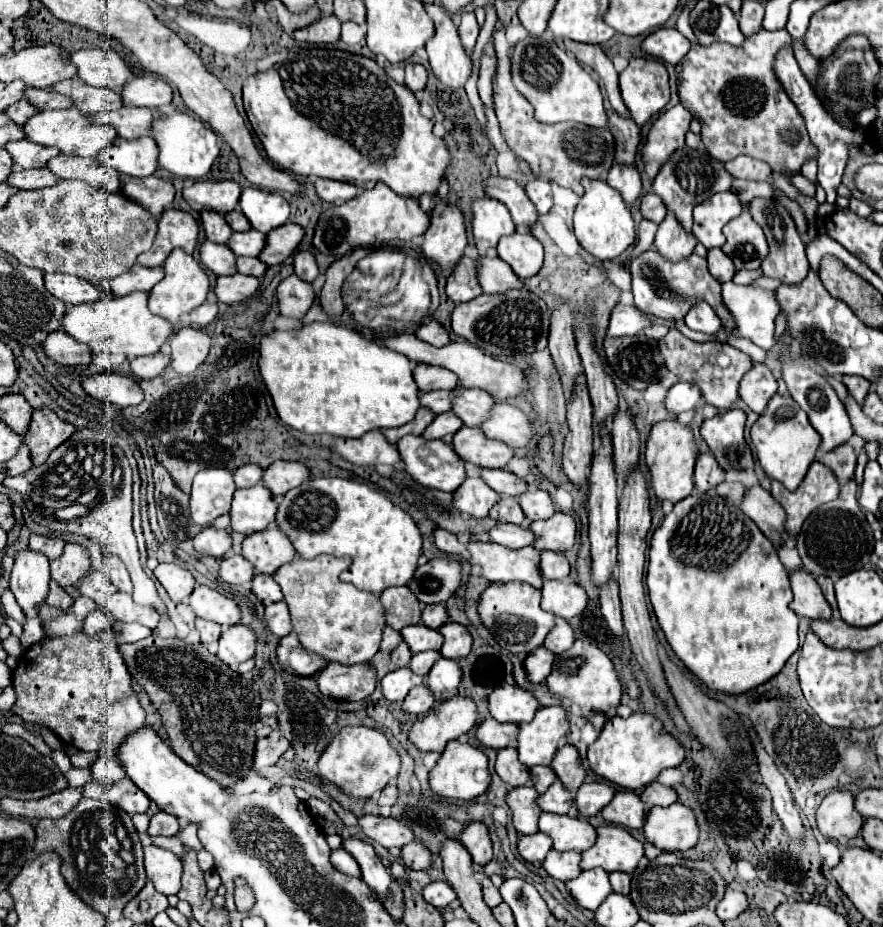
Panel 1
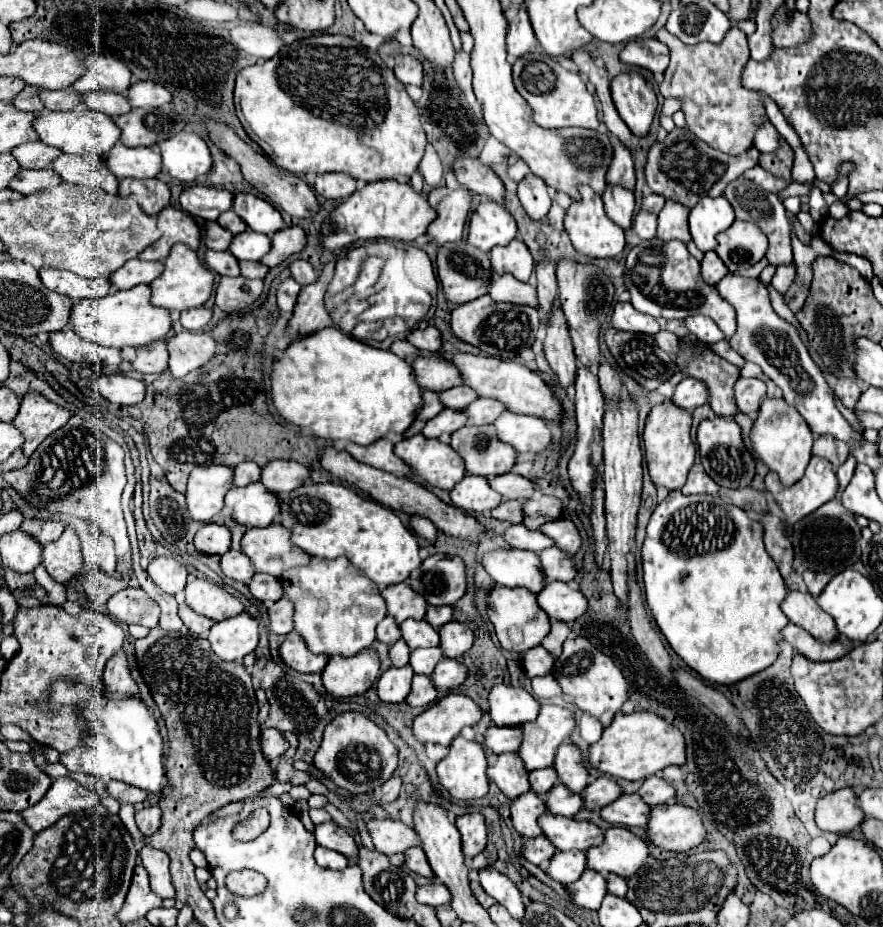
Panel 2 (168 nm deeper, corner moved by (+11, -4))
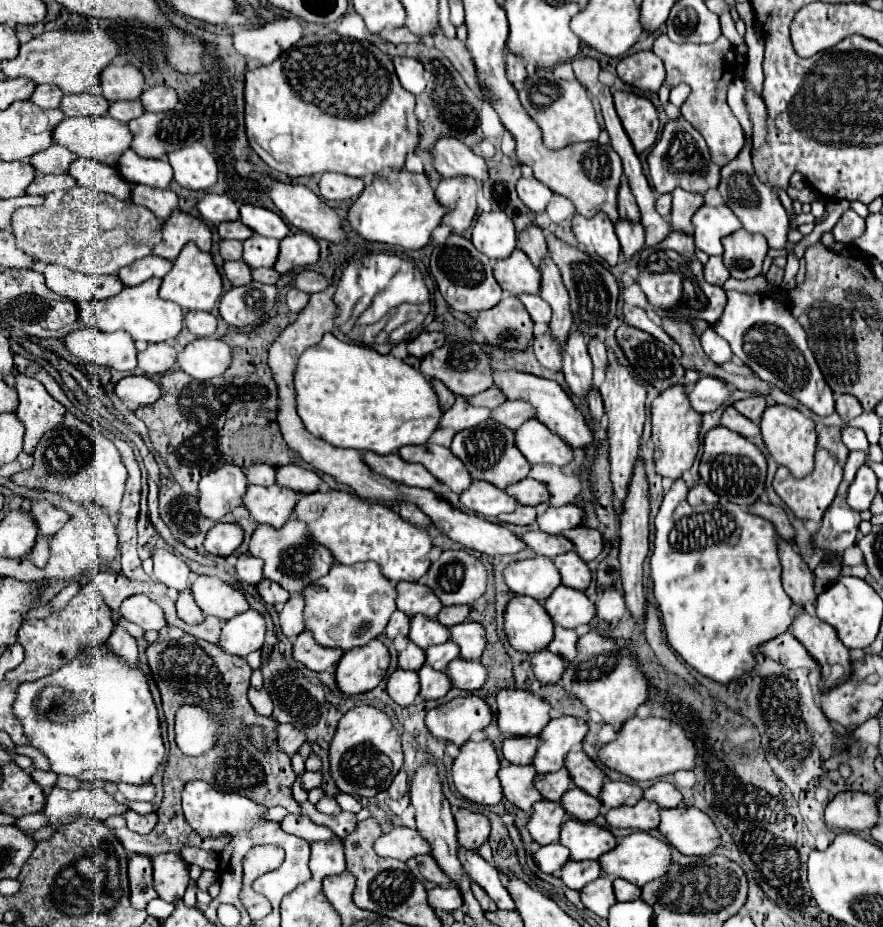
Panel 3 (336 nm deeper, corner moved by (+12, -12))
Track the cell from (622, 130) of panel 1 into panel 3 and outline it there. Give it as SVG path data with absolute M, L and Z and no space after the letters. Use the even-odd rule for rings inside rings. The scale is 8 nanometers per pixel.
M626 178L622 180L620 184L620 194L618 194L618 212L620 212L620 218L626 218L630 222L640 222L640 210L638 210L638 204L630 192L630 186L626 182Z

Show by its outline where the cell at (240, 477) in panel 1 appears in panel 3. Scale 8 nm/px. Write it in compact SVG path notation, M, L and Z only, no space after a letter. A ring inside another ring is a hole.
M252 464L246 470L248 482L250 484L262 484L262 486L272 486L276 482L276 468L270 464Z

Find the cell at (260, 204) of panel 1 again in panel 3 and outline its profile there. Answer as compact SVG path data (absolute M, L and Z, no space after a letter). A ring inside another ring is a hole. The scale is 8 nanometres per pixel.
M244 204L240 208L240 214L242 214L240 220L262 236L274 236L274 238L282 240L290 234L290 228L286 226L286 222L272 210L258 208L252 204Z

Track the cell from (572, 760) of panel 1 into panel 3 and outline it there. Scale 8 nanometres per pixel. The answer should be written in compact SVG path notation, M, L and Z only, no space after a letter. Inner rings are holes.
M574 750L568 754L566 758L566 768L572 774L572 780L576 786L580 786L584 792L598 796L604 784L604 770L600 770L594 760L588 758L588 754L584 750Z

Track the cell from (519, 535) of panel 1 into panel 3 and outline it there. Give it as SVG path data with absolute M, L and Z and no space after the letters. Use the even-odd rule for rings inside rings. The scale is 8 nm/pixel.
M542 530L526 532L526 534L522 536L522 540L524 540L536 554L546 556L546 558L552 558L552 560L554 560L558 554L564 554L564 552L574 550L574 544L572 544L566 536L562 536L562 534L558 534L558 536L546 534L546 532L542 532Z

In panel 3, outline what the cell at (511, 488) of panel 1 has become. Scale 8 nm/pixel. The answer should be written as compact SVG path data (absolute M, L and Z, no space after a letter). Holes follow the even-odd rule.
M524 478L524 480L508 486L506 490L508 490L508 494L516 496L520 504L526 504L526 506L538 506L538 504L550 500L550 492L548 492L546 484L542 484L534 478Z

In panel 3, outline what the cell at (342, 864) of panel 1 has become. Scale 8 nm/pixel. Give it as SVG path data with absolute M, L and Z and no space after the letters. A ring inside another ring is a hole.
M342 840L332 842L312 842L310 844L312 858L310 858L310 870L314 878L326 878L332 874L342 874L346 868L344 862L344 844Z

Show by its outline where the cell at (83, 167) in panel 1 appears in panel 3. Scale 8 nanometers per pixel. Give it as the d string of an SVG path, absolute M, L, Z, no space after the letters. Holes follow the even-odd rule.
M78 158L72 162L68 174L80 184L94 188L98 192L112 194L122 200L130 200L132 194L132 184L122 178L116 166L108 166L100 160L88 160L88 158Z

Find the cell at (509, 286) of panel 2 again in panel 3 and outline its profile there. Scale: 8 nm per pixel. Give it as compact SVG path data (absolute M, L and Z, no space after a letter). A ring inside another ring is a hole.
M522 294L520 300L522 300L522 304L526 306L528 314L532 316L534 324L544 324L544 326L548 326L550 316L552 316L552 310L550 310L550 306L548 306L538 294L534 294L534 296L532 296L532 294Z

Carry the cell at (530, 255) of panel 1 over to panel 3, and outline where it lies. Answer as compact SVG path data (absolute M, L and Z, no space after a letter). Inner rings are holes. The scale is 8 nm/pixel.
M516 248L508 258L496 260L494 276L502 290L510 292L512 296L540 292L540 270L520 248Z

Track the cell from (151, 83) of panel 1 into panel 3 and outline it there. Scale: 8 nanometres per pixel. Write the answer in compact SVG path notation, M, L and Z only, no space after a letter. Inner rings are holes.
M154 86L154 88L146 88L140 100L148 112L166 112L178 104L178 94L174 88Z

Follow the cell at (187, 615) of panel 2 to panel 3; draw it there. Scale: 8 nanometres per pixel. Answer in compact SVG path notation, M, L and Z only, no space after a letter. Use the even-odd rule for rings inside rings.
M186 588L180 592L178 600L176 600L176 610L178 610L178 616L186 622L186 624L200 624L204 620L204 612L200 612L194 596L192 596L192 590Z

